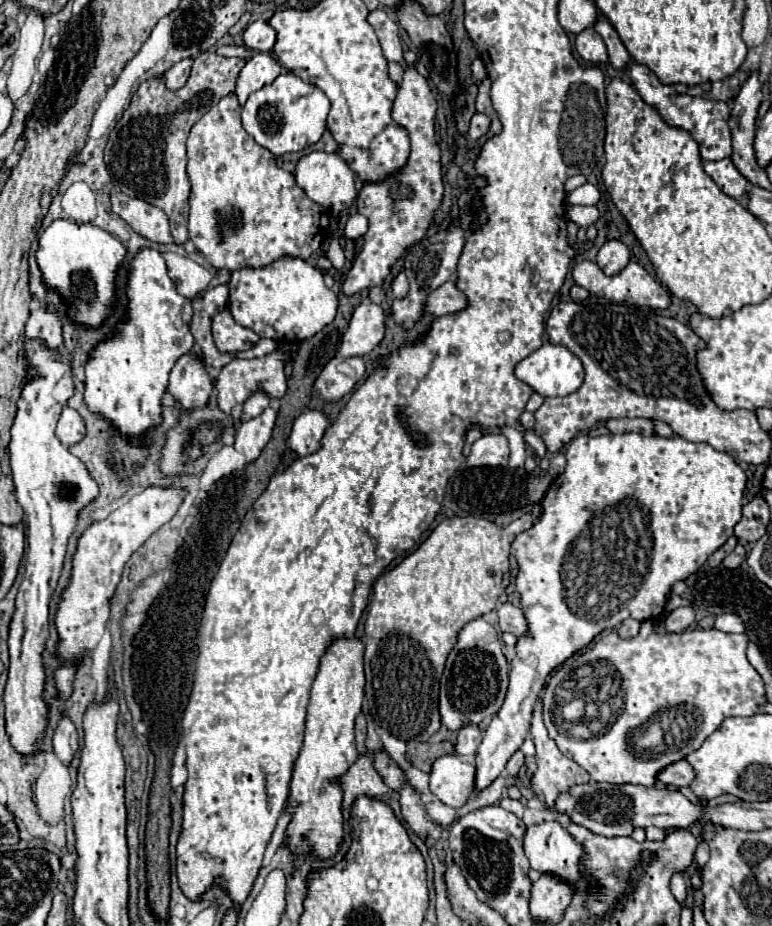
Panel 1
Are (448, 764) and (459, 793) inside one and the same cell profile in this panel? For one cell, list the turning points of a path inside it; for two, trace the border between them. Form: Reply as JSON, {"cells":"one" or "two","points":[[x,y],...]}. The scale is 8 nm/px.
{"cells":"one","points":[[454,779]]}

